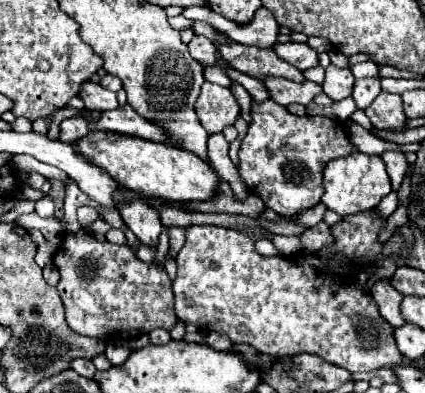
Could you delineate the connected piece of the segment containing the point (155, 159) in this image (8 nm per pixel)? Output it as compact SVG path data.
M89 131L85 137L73 143L81 155L91 157L91 163L103 167L119 187L135 191L145 197L161 197L165 201L189 203L207 201L215 195L219 177L211 165L189 151L167 147L161 143L151 143L131 135L115 135L113 131Z

